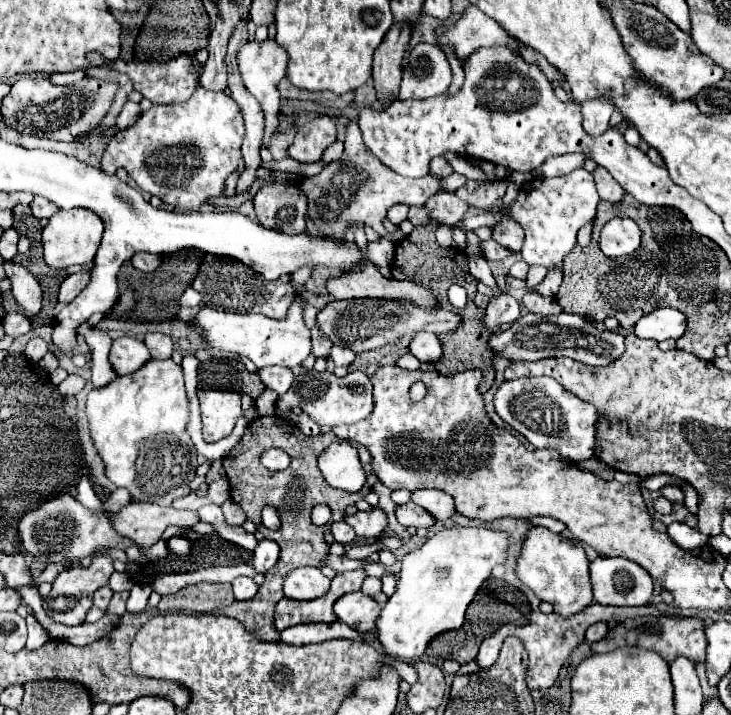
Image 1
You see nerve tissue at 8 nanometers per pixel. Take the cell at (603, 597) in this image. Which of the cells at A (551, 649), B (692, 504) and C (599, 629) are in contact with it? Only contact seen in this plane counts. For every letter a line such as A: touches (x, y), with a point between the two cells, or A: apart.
A: touches (620, 606)
B: apart
C: apart

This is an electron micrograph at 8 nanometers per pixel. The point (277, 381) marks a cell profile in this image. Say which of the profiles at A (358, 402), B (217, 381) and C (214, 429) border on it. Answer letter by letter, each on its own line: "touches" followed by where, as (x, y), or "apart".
A: touches (289, 388)
B: touches (254, 372)
C: apart

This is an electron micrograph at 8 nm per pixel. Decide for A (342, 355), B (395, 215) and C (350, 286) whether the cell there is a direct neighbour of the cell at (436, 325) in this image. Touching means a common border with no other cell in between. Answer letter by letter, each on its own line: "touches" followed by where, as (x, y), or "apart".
A: touches (346, 348)
B: apart
C: touches (386, 299)

